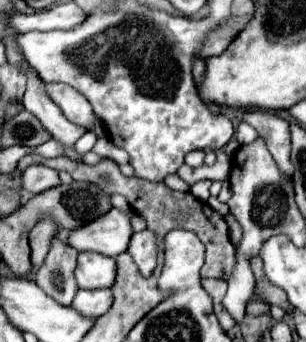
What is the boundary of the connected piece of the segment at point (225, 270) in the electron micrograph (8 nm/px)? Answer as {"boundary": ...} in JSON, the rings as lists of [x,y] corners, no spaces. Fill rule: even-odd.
{"boundary":[[[24,156],[18,162],[18,170],[26,170],[30,164],[46,164],[54,170],[66,170],[74,180],[86,180],[92,182],[96,186],[100,186],[104,192],[108,194],[124,194],[130,202],[130,206],[144,216],[146,224],[150,230],[154,230],[158,234],[158,246],[162,250],[162,242],[164,242],[164,234],[168,230],[174,228],[186,228],[198,234],[198,238],[202,240],[202,244],[206,246],[206,264],[202,266],[202,278],[220,278],[220,280],[228,280],[232,276],[234,264],[236,264],[236,256],[234,256],[234,246],[228,240],[228,226],[224,222],[224,216],[218,214],[212,206],[196,200],[190,192],[174,192],[170,190],[164,182],[144,182],[140,178],[126,178],[120,170],[118,164],[114,160],[102,160],[94,166],[70,160],[70,158],[42,158],[42,156]]]}

